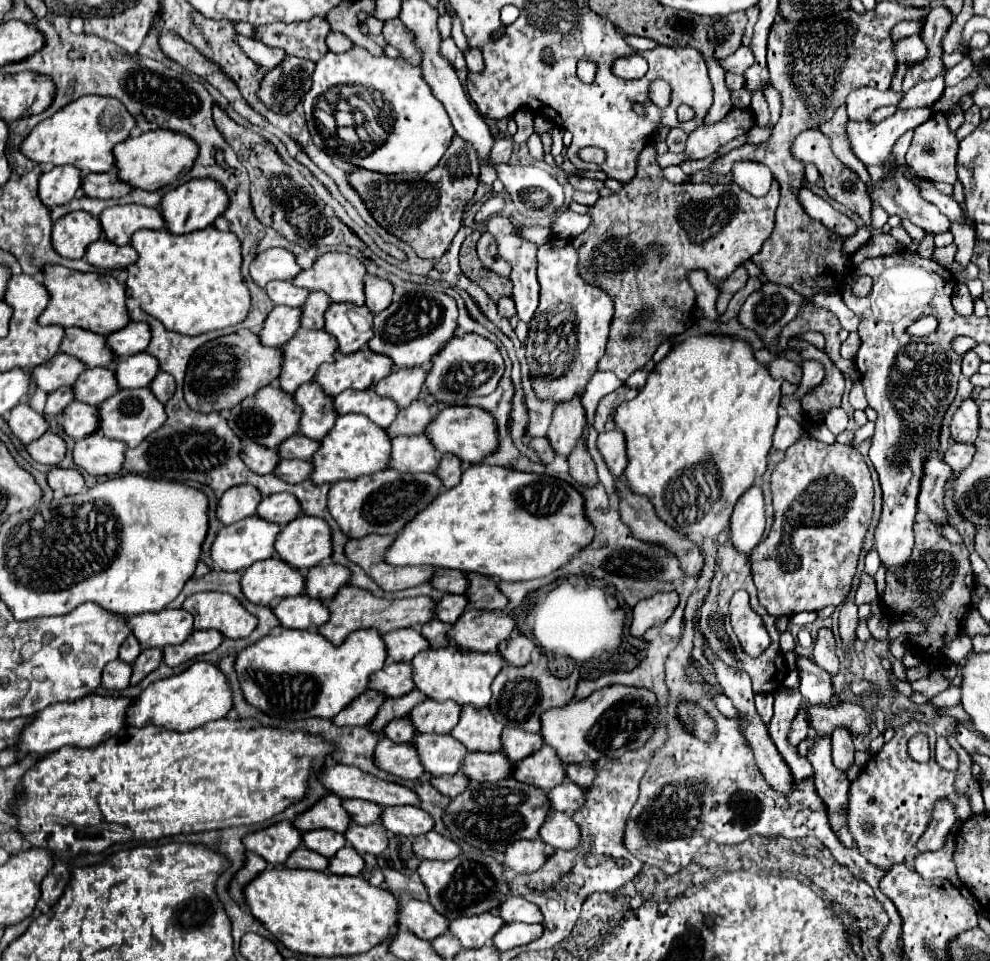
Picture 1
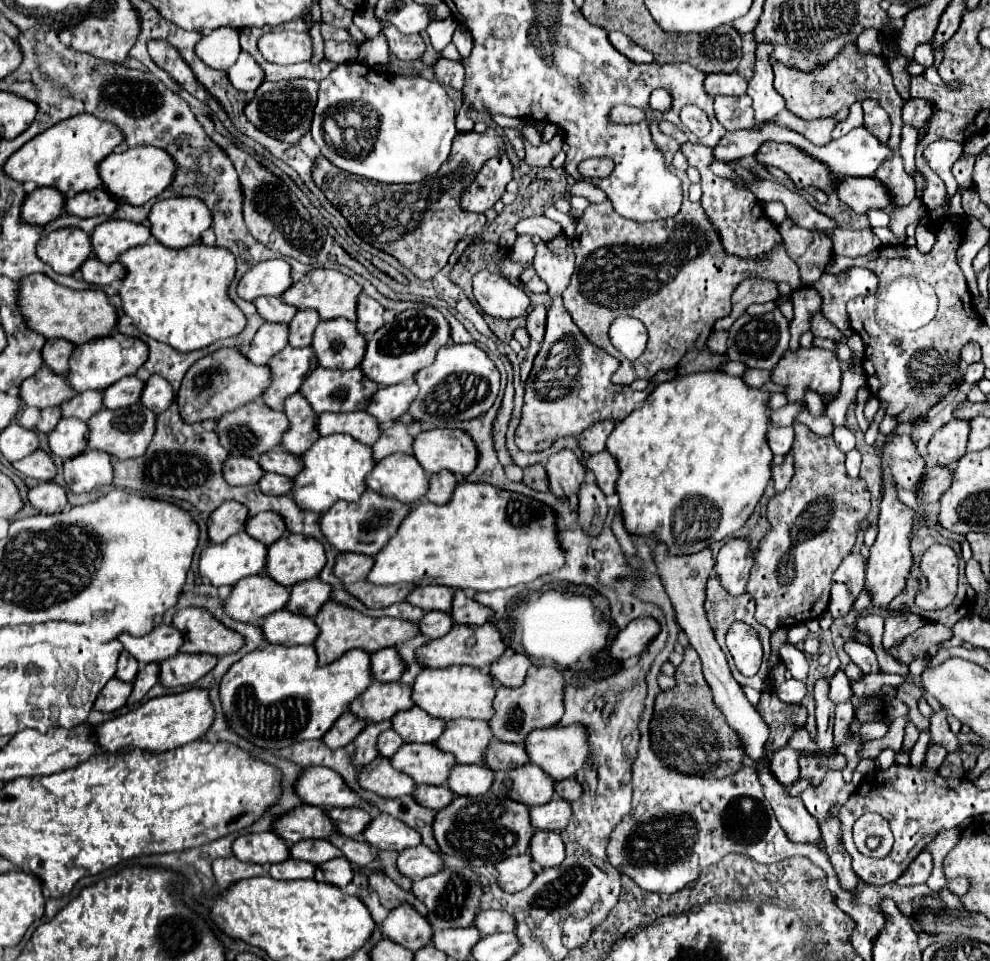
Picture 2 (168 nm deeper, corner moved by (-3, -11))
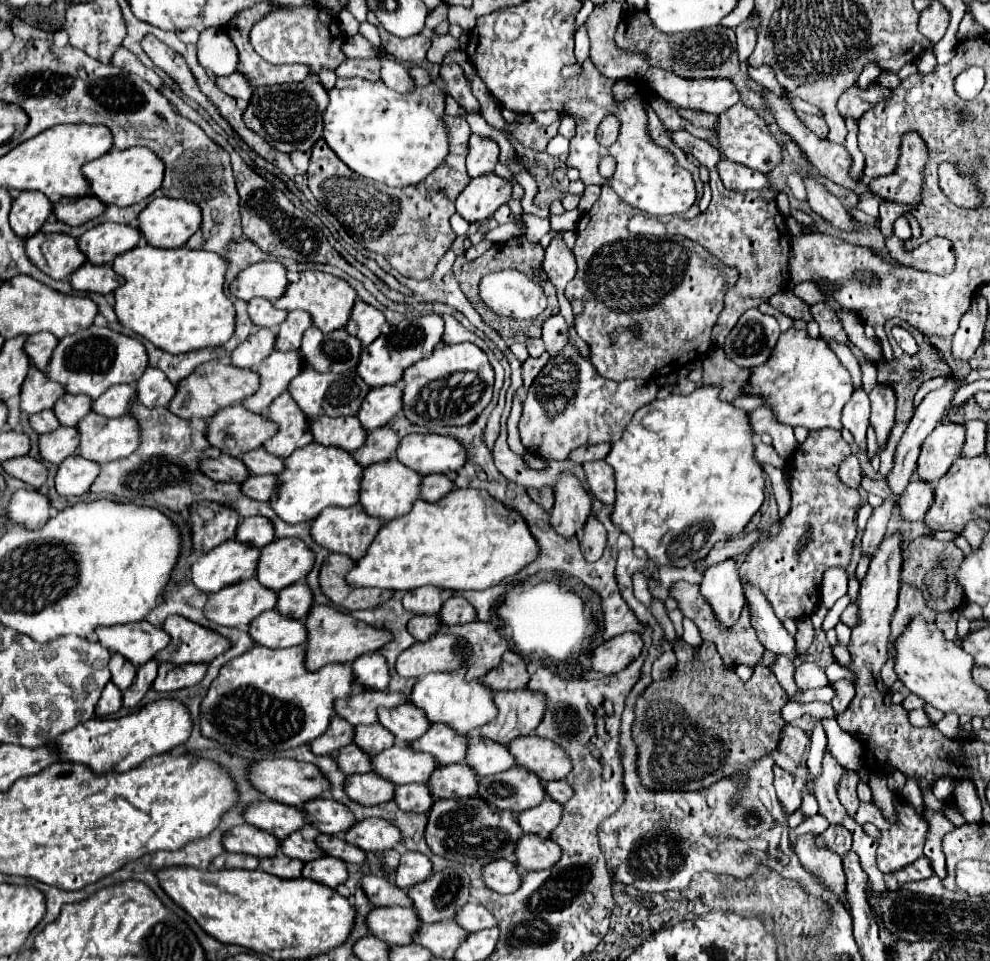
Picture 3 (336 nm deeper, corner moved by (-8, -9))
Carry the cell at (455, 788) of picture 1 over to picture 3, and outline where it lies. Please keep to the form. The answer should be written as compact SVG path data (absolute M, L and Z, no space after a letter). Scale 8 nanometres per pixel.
M397 785L393 801L407 813L429 813L435 803L427 785Z

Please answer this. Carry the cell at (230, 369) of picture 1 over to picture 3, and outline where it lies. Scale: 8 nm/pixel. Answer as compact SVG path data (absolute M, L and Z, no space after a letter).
M209 361L199 365L189 377L177 383L177 393L173 401L169 401L169 411L175 413L181 419L209 419L213 417L219 409L229 407L233 403L241 403L245 397L253 395L257 391L257 373L249 369L239 369L233 365L225 365L221 361Z

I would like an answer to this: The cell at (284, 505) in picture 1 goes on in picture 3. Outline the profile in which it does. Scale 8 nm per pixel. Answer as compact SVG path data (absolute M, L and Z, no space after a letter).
M257 515L257 517L247 517L239 523L239 529L237 529L237 535L235 535L237 541L241 543L247 543L247 545L253 545L257 549L261 549L263 545L269 545L275 535L273 535L273 525L269 519Z

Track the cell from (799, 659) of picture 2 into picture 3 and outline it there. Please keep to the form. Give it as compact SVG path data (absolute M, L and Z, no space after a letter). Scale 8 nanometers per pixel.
M745 583L743 589L745 589L747 607L751 611L751 625L757 631L759 641L765 645L765 649L795 659L797 657L795 639L785 631L785 627L773 613L773 607L765 599L765 595L755 585L749 583Z

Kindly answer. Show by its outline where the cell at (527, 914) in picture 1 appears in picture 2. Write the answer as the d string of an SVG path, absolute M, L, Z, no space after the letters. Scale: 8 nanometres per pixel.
M480 911L476 915L474 925L482 931L482 935L494 935L494 933L510 933L516 929L516 919L508 915L506 911Z

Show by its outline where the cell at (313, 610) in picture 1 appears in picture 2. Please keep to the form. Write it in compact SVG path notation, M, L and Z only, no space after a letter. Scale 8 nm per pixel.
M286 609L268 615L262 623L262 631L270 643L278 645L312 645L320 635L318 625L310 617Z

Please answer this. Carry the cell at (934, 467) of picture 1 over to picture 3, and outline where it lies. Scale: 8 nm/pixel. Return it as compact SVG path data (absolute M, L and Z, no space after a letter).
M877 383L875 389L871 389L869 399L871 399L869 423L873 425L873 429L877 433L879 445L883 445L889 437L891 427L895 425L895 391L891 385Z

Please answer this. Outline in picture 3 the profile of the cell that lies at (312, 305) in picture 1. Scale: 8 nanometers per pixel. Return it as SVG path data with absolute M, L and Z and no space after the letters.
M291 311L287 315L287 319L281 323L281 327L279 327L281 331L277 331L275 349L281 349L281 351L299 349L301 337L303 337L307 327L311 327L309 313L305 313L305 311Z

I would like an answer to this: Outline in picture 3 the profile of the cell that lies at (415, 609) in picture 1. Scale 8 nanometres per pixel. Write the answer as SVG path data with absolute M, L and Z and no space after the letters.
M325 605L311 607L311 611L305 619L305 627L307 627L307 649L305 649L307 663L305 663L305 667L309 671L317 671L327 663L351 663L365 653L379 651L387 641L391 641L391 633L387 633L385 629L375 629L363 621L353 619L351 615L345 615L333 607L325 607Z

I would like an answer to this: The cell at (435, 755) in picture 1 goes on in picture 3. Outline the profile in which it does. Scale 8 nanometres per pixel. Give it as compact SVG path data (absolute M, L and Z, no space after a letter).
M395 743L391 749L371 757L371 769L393 785L427 783L429 775L437 769L437 763L429 753L415 753L401 743Z

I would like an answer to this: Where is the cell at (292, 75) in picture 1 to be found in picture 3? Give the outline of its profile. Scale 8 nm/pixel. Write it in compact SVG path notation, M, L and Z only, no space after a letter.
M307 79L301 83L271 85L253 91L249 107L243 113L245 125L261 135L269 145L283 153L291 151L311 151L311 147L321 137L323 129L323 111L327 107L327 89L317 79Z

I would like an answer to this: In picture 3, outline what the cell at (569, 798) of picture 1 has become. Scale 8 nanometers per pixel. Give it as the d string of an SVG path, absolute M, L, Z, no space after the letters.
M545 797L545 801L541 801L541 805L527 809L527 811L521 811L517 815L517 821L519 821L523 833L533 833L533 835L545 837L561 821L561 809L563 807L559 803Z

